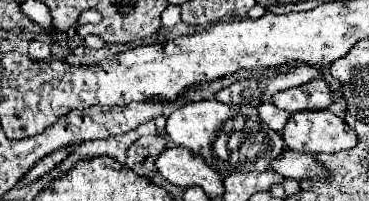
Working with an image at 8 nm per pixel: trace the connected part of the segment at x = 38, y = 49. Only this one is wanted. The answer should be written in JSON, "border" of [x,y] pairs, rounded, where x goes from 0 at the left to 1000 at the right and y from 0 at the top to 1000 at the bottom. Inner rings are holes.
{"border":[[[84,204],[79,214],[79,284],[95,303],[122,303],[138,284],[138,224],[122,204]]]}

